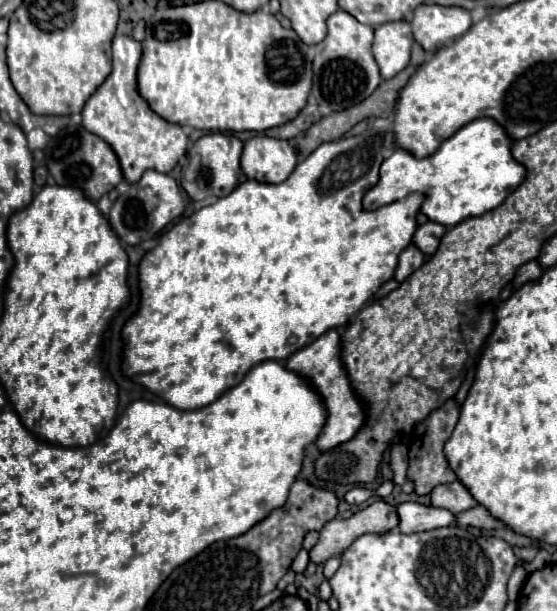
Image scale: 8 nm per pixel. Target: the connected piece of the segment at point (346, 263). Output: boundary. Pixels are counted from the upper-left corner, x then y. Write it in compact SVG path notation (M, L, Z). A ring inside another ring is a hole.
M344 136L338 138L338 142L326 142L320 144L310 156L306 156L302 162L296 164L294 172L288 176L288 180L280 184L260 184L256 180L244 180L238 184L228 196L218 198L214 204L204 206L196 210L190 218L184 218L178 222L164 238L162 242L144 256L140 262L140 290L142 290L142 302L138 308L136 318L132 318L124 326L124 374L128 378L136 378L144 382L152 392L162 396L170 406L180 410L196 410L212 404L218 400L226 390L240 384L246 372L264 362L264 360L286 360L300 348L312 344L318 336L332 328L344 328L350 318L360 312L360 308L376 294L376 290L388 282L394 276L394 270L398 266L400 252L412 242L412 236L418 228L418 212L424 202L424 194L410 194L402 200L396 200L394 204L380 206L376 210L364 210L362 196L368 188L372 188L380 178L380 164L382 164L382 148L384 148L384 136ZM350 200L354 200L354 214L350 210Z

